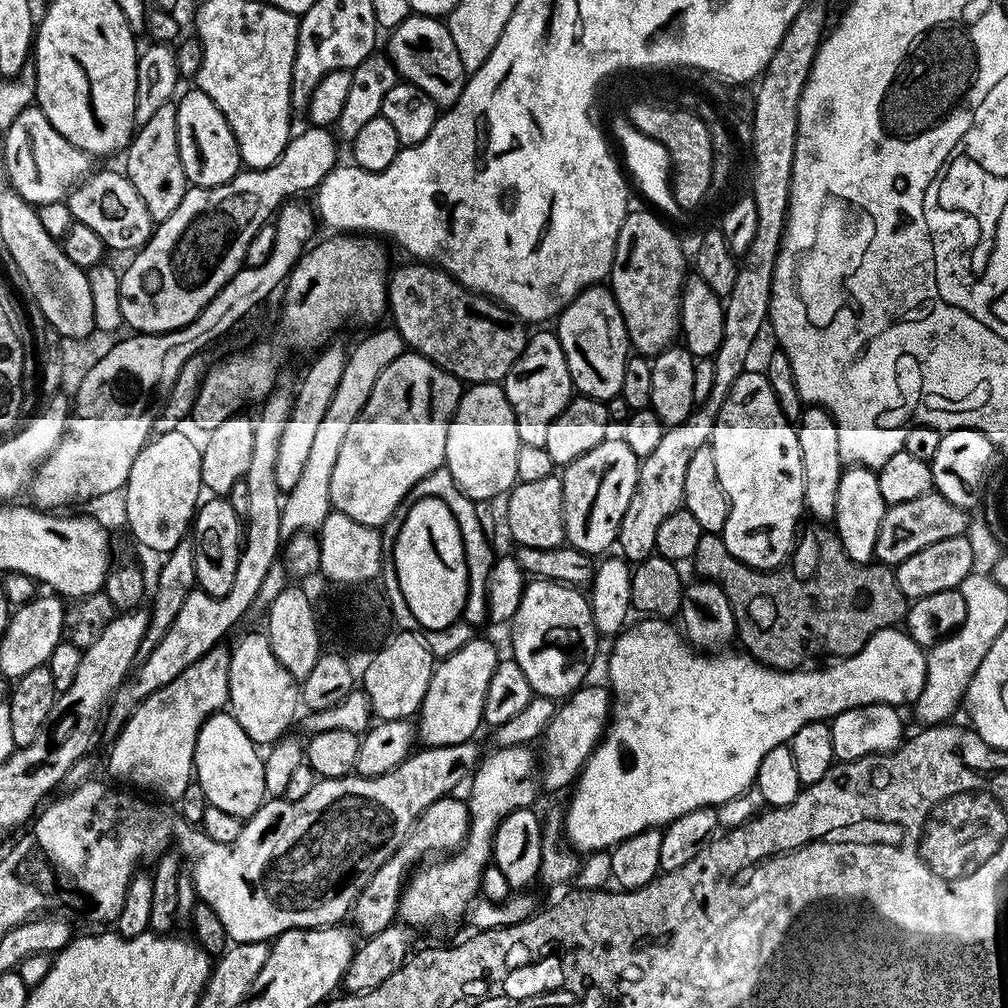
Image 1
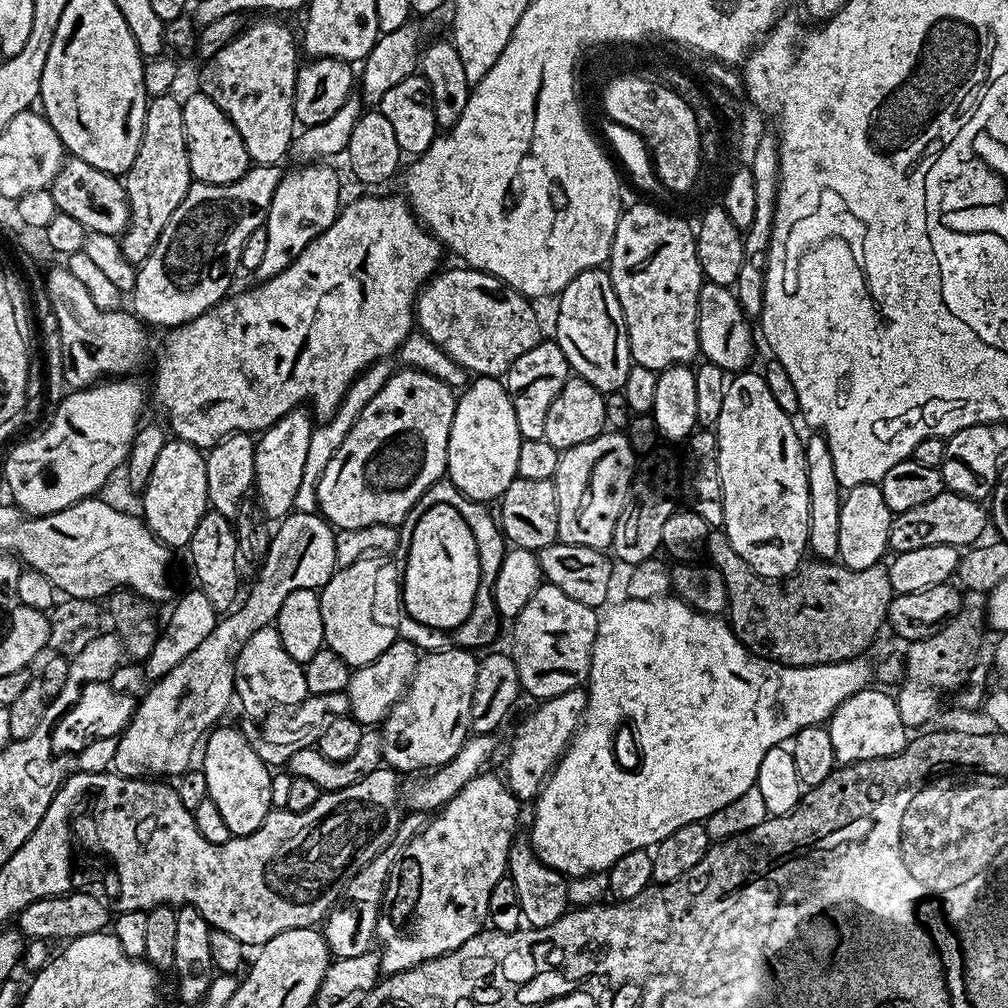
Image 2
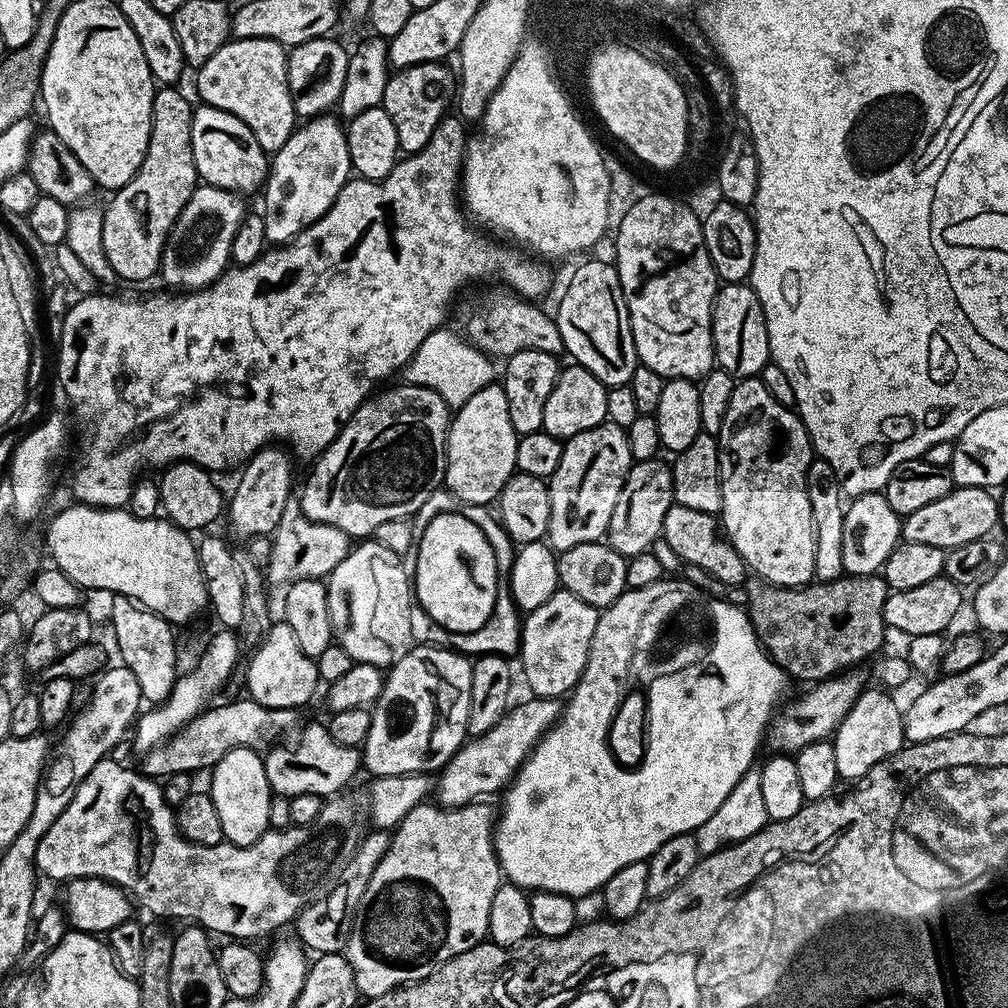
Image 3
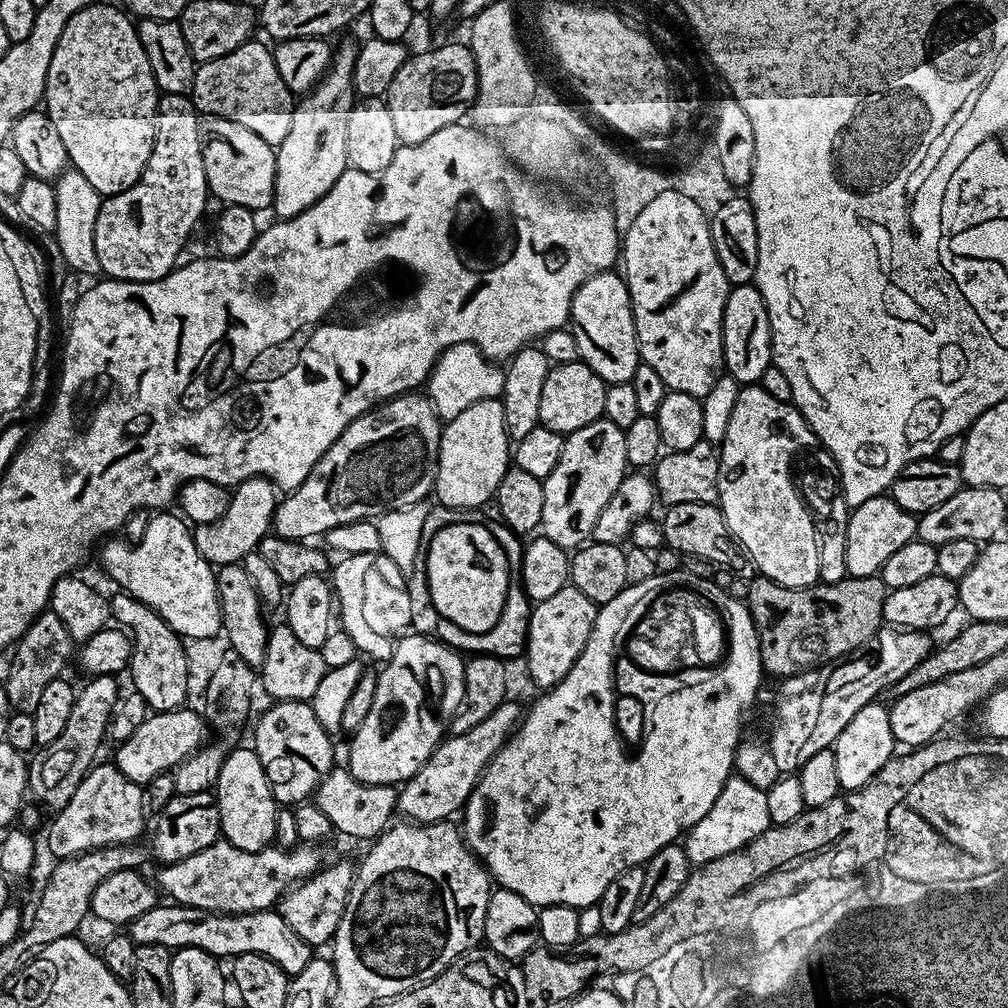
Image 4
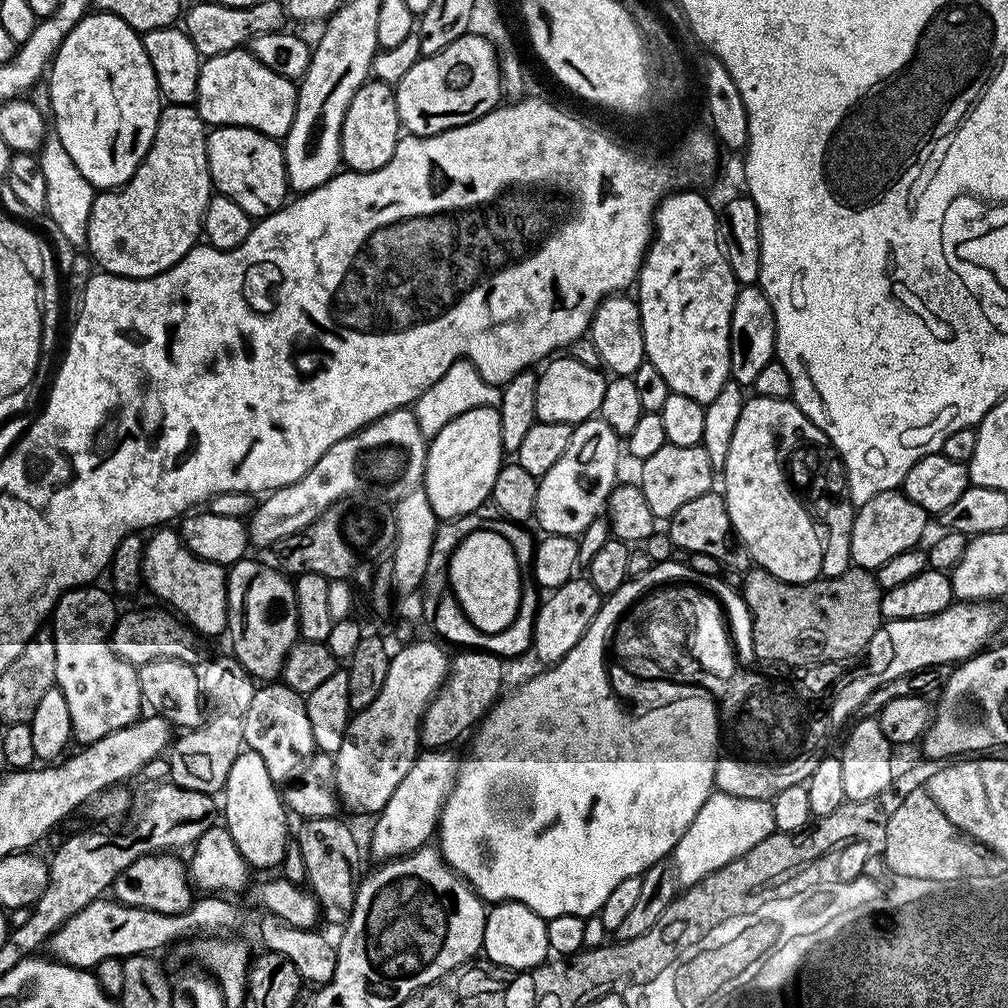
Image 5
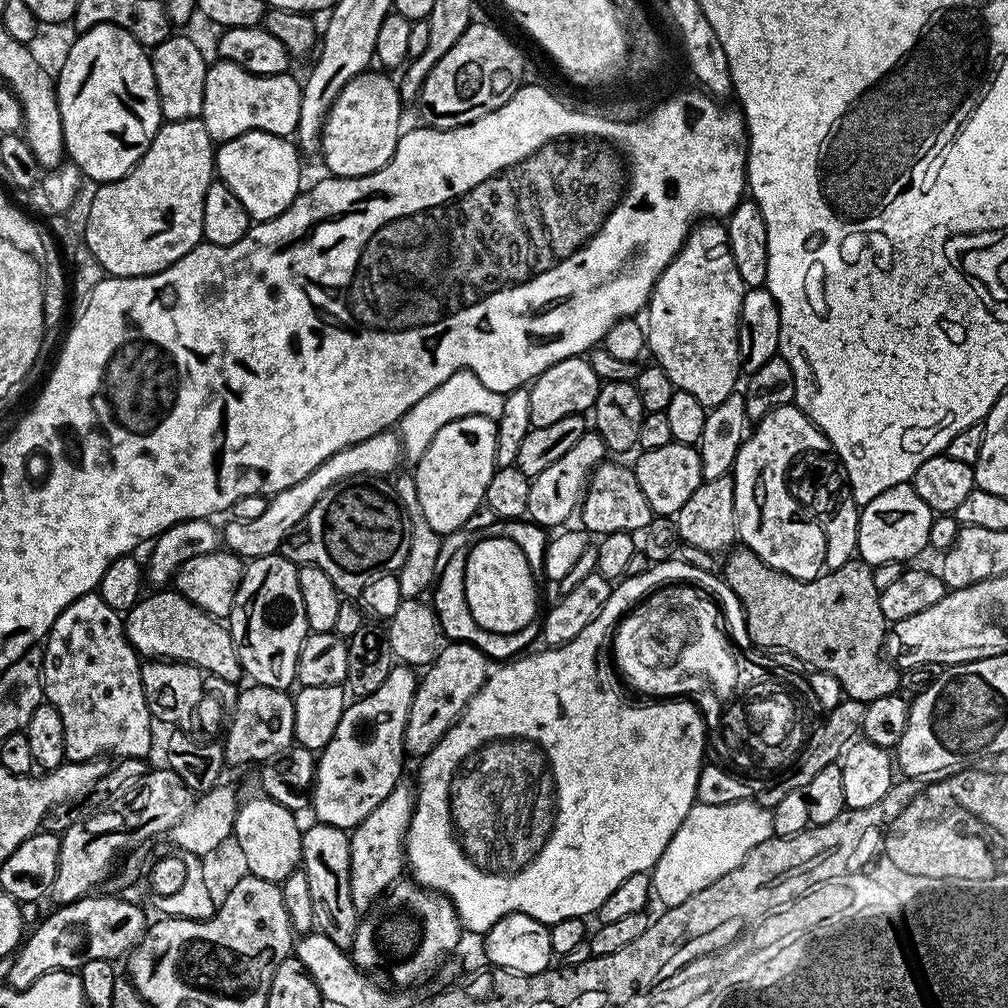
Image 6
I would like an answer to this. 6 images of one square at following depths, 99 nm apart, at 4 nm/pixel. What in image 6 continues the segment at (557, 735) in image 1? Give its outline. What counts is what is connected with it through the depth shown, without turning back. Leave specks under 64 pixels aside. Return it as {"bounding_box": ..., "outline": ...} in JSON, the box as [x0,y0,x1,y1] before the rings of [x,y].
{"bounding_box":[350,782,416,909],"outline":[[[401,782],[390,790],[390,794],[386,794],[386,798],[382,798],[382,802],[378,802],[378,806],[374,806],[374,810],[366,814],[359,826],[351,829],[350,894],[357,909],[371,909],[374,901],[383,897],[405,875],[406,841],[414,809],[416,793],[413,785]]]}

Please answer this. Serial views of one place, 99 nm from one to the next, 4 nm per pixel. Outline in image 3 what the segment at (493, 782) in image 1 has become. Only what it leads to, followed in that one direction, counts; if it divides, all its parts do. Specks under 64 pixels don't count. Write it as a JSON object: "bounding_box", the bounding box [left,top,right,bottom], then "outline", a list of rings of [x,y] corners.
{"bounding_box":[346,802,502,998],"outline":[[[425,802],[414,806],[406,818],[392,832],[392,841],[382,854],[382,862],[374,866],[374,874],[370,874],[370,882],[366,882],[366,894],[362,894],[360,905],[356,911],[356,921],[352,924],[352,933],[348,939],[346,955],[352,973],[356,979],[356,991],[361,997],[375,998],[384,996],[387,992],[395,992],[405,984],[414,984],[417,980],[424,980],[436,968],[441,968],[448,960],[456,955],[468,952],[471,947],[479,944],[488,936],[488,923],[490,922],[490,902],[494,902],[494,894],[500,889],[502,873],[500,859],[496,857],[494,843],[494,808],[488,802],[473,802],[464,804],[460,808],[446,808],[436,802]]]}

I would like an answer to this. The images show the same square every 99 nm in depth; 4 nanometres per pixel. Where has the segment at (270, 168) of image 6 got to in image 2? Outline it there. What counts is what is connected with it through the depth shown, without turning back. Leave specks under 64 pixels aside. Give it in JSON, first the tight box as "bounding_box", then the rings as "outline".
{"bounding_box":[183,95,250,184],"outline":[[[195,95],[183,101],[186,146],[193,177],[202,184],[229,184],[242,178],[250,167],[242,134],[238,134],[227,114],[210,97]]]}

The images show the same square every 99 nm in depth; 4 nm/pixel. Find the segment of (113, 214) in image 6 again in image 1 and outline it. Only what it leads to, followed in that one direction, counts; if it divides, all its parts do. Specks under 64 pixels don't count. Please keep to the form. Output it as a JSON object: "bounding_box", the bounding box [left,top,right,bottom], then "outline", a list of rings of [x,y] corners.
{"bounding_box":[123,103,190,221],"outline":[[[175,103],[159,106],[148,122],[135,129],[124,158],[123,167],[128,181],[132,183],[134,190],[138,190],[138,194],[142,194],[142,202],[146,202],[146,210],[153,221],[170,218],[170,214],[174,214],[178,202],[182,202],[184,193],[190,187],[188,179],[184,177],[182,160],[178,154]]]}

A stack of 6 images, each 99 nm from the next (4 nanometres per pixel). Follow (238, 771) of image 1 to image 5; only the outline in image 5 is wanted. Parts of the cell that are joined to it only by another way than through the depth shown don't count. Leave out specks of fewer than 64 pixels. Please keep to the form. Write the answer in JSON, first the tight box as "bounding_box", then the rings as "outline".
{"bounding_box":[222,751,290,869],"outline":[[[241,751],[230,768],[222,791],[222,824],[228,829],[230,838],[234,838],[234,846],[238,846],[242,858],[253,869],[275,869],[282,864],[290,839],[288,820],[290,816],[284,807],[281,789],[277,781],[270,778],[266,762],[262,762],[259,754]]]}

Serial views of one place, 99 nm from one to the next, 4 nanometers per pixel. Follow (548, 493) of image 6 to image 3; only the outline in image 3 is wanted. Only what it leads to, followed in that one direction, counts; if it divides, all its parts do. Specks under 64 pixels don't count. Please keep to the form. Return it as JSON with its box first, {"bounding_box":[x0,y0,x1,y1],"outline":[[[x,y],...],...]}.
{"bounding_box":[546,422,634,553],"outline":[[[605,422],[594,430],[582,430],[582,434],[574,434],[569,440],[563,441],[563,446],[562,462],[558,462],[558,470],[554,470],[554,474],[547,481],[550,494],[550,526],[546,540],[557,553],[570,550],[570,546],[595,544],[605,539],[610,526],[610,514],[614,514],[618,494],[622,494],[622,486],[634,463],[628,445],[628,433],[617,424]]]}

